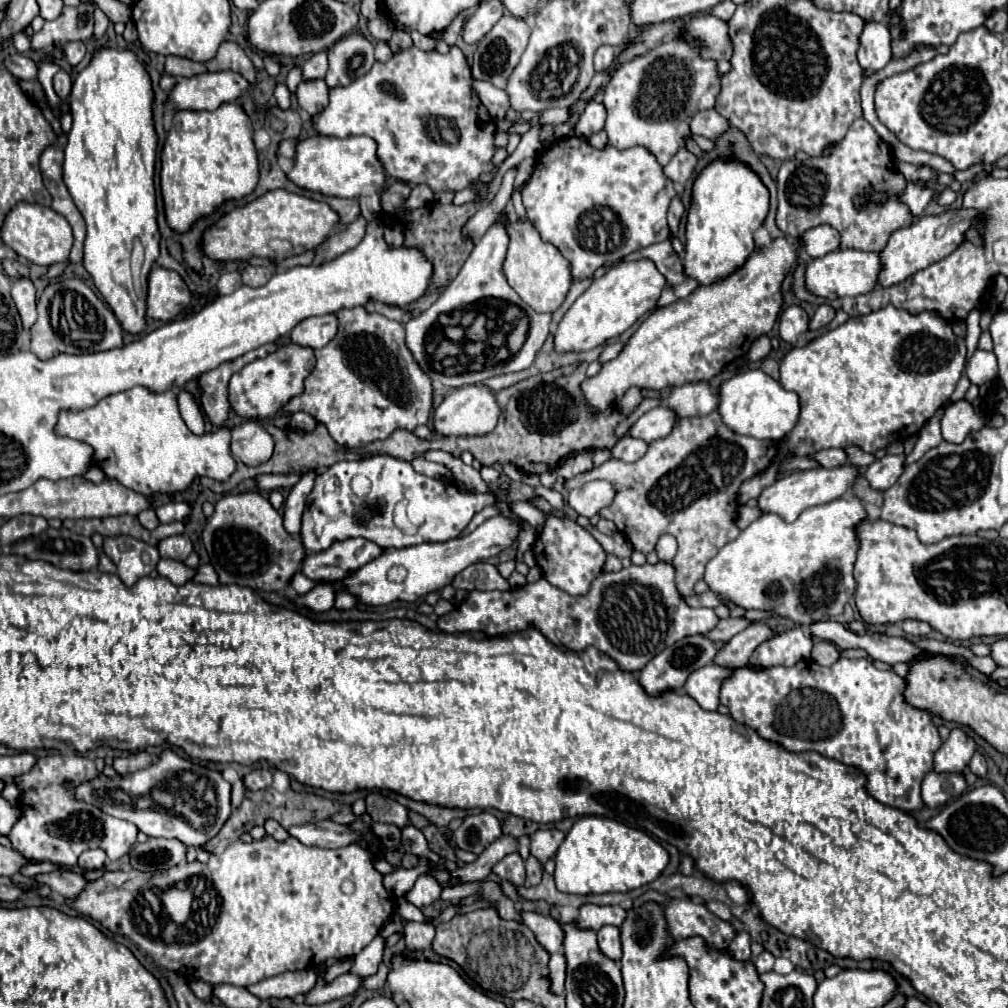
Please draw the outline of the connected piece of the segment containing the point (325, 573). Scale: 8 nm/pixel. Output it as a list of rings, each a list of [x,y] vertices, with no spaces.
[[[363,538],[343,540],[333,544],[327,552],[317,552],[303,560],[301,572],[315,582],[341,582],[353,572],[369,564],[383,550]]]

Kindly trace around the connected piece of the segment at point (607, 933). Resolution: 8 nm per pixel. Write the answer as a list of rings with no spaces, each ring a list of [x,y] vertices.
[[[607,926],[607,928],[601,928],[597,932],[597,938],[599,938],[599,948],[601,952],[611,958],[611,960],[619,960],[621,958],[621,944],[619,944],[619,928],[617,926]]]

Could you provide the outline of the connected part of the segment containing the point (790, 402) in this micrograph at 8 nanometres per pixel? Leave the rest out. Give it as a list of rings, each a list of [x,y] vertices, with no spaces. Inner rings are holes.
[[[747,370],[723,382],[719,388],[719,414],[723,422],[737,434],[753,436],[757,440],[783,440],[799,420],[799,396],[785,390],[777,380],[763,370]]]

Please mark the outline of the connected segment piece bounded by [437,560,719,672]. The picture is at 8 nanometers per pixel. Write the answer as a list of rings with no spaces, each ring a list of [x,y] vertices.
[[[659,560],[657,564],[631,564],[619,572],[603,572],[591,582],[591,590],[583,596],[571,596],[545,578],[507,592],[473,590],[453,612],[441,616],[437,626],[443,632],[465,630],[485,632],[487,636],[503,636],[535,626],[555,646],[565,646],[575,652],[595,646],[599,652],[611,656],[623,670],[641,672],[647,662],[665,648],[685,636],[707,634],[719,622],[713,608],[691,608],[685,602],[677,590],[675,576],[675,566]]]

